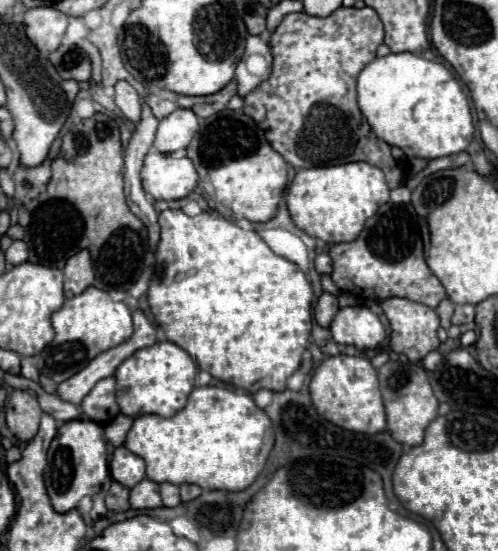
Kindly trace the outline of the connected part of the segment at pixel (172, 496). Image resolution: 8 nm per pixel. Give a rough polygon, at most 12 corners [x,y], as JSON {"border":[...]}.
{"border":[[160,484],[164,506],[178,506],[180,492],[174,484]]}

